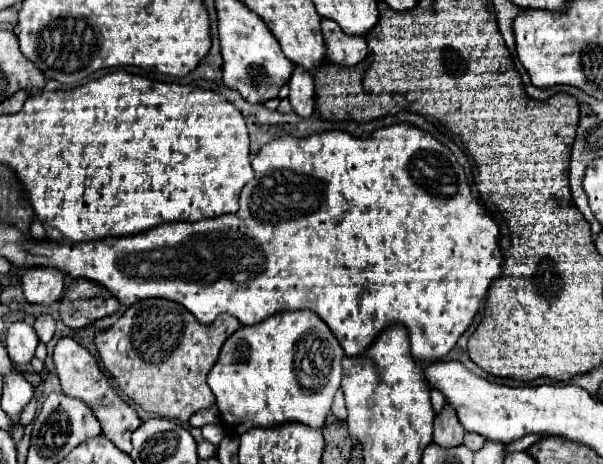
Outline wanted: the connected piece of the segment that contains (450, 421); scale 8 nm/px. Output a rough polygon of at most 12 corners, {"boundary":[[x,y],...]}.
{"boundary":[[446,403],[434,419],[434,443],[462,445],[464,431]]}

